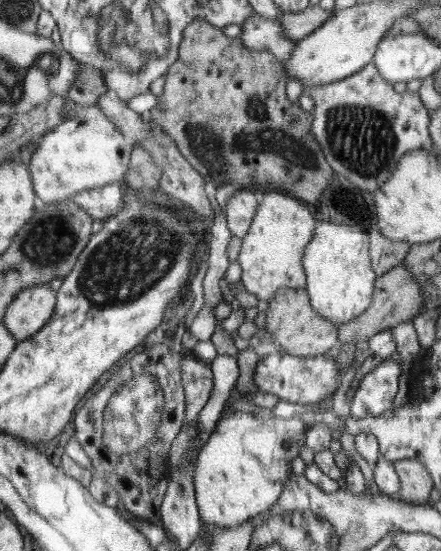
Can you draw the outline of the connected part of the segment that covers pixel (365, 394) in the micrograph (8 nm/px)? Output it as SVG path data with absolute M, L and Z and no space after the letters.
M395 360L382 361L363 378L351 400L351 417L362 419L391 410L403 374L401 365Z

